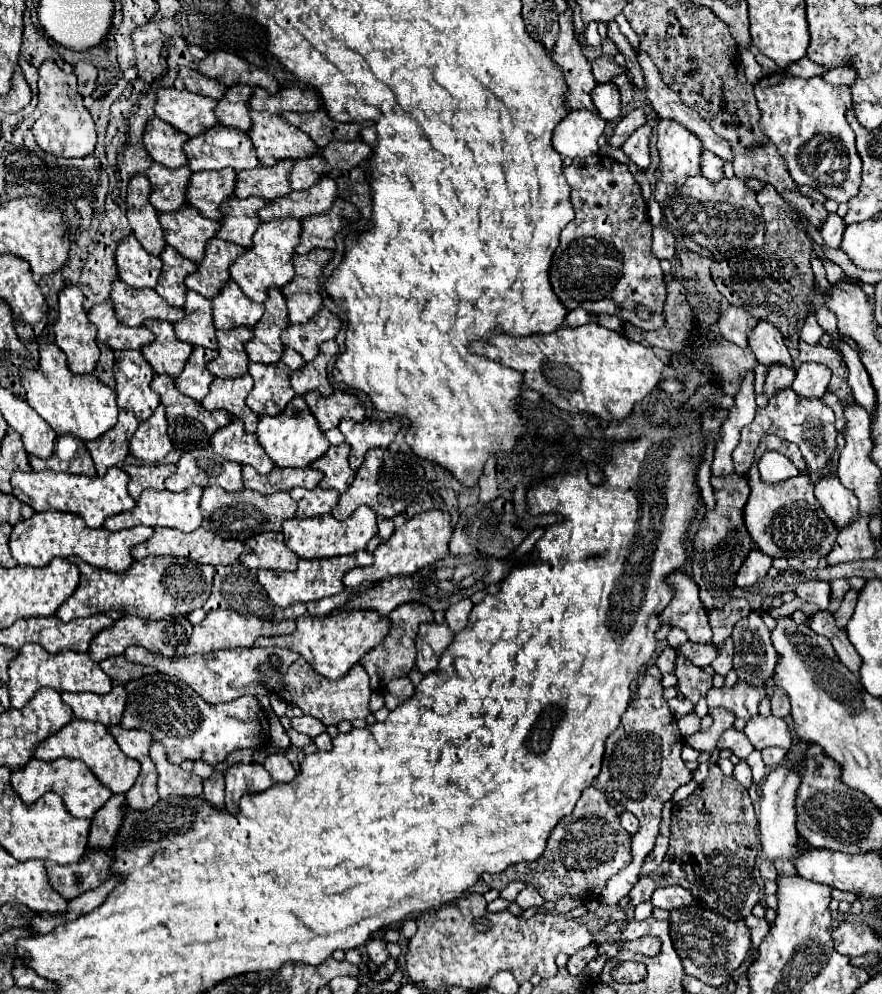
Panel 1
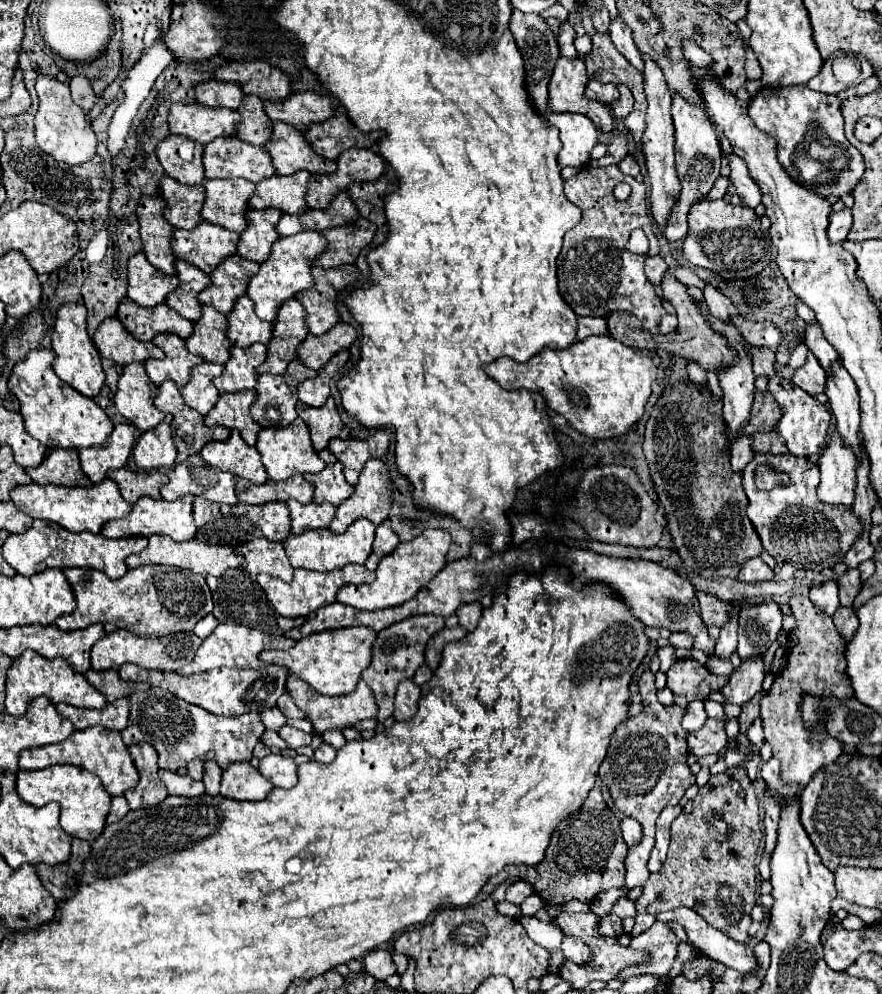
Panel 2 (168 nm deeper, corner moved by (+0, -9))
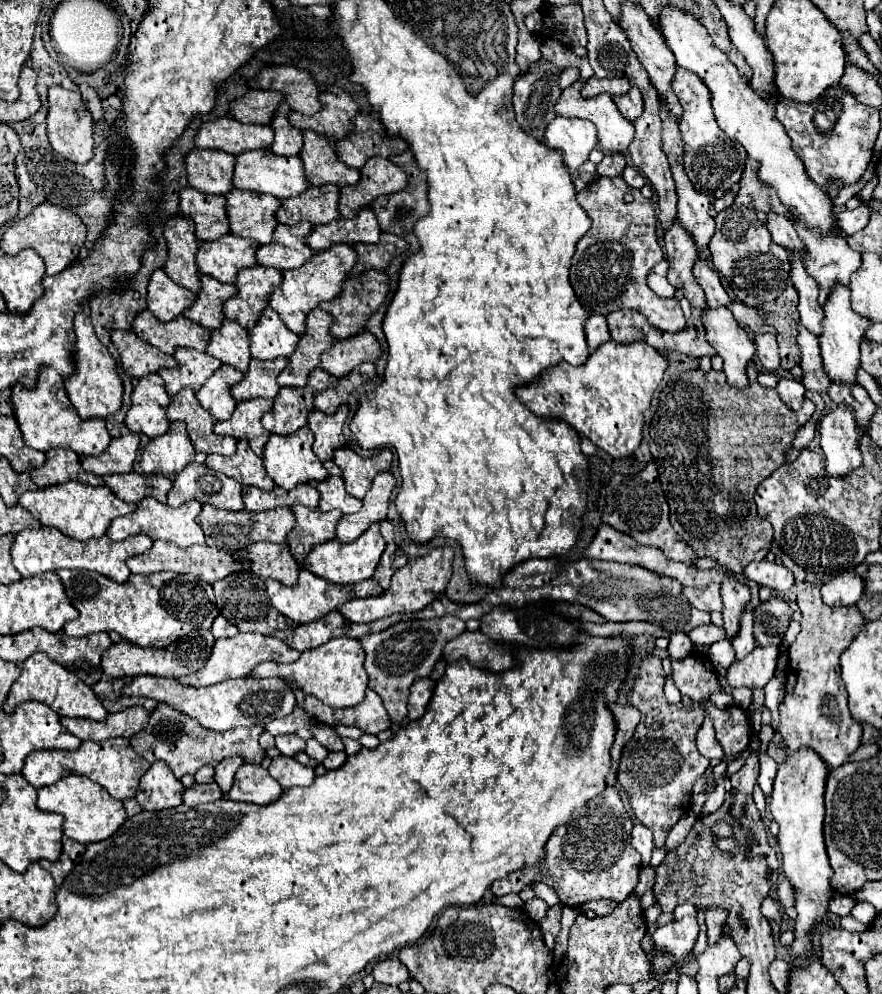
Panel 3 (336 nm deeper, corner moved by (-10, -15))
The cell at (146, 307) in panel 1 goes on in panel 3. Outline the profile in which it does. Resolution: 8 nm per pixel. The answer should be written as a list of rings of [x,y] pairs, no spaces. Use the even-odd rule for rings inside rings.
[[[143,310],[133,324],[133,332],[163,354],[173,354],[177,348],[205,350],[211,340],[211,330],[179,316],[171,322],[159,322],[149,310]]]

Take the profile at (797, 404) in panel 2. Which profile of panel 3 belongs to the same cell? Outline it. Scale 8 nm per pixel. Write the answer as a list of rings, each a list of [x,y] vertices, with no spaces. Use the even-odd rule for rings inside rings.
[[[781,378],[779,386],[777,386],[777,394],[781,396],[781,400],[791,406],[791,408],[801,408],[803,404],[803,394],[805,394],[805,388],[799,380],[793,380],[793,378]]]

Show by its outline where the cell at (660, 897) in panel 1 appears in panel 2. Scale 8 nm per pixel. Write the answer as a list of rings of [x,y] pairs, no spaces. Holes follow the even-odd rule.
[[[681,906],[681,908],[661,912],[655,918],[661,922],[673,920],[673,922],[681,924],[689,936],[689,942],[693,942],[693,946],[703,950],[705,956],[719,960],[721,964],[725,964],[725,966],[729,966],[741,974],[747,974],[747,972],[757,968],[753,950],[749,946],[733,942],[721,930],[715,930],[713,926],[709,926],[695,910]]]

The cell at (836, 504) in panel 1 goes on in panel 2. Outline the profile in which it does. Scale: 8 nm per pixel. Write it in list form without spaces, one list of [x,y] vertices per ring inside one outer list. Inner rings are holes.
[[[837,432],[831,434],[829,446],[819,456],[821,482],[817,486],[817,498],[833,506],[853,506],[855,500],[855,454],[843,446]]]

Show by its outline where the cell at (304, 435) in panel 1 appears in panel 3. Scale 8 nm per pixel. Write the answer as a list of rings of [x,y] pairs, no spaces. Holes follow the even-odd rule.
[[[305,426],[293,434],[281,436],[281,434],[271,434],[269,442],[265,444],[265,454],[263,454],[263,464],[267,474],[271,476],[271,480],[283,488],[283,490],[291,490],[297,484],[303,482],[311,482],[311,480],[325,480],[327,478],[327,470],[323,468],[323,464],[319,462],[319,458],[313,454],[311,450],[313,444],[313,432]]]

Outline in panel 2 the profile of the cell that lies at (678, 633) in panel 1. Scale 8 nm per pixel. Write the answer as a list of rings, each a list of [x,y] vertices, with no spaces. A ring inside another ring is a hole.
[[[673,632],[671,638],[669,638],[669,642],[671,642],[673,648],[693,648],[693,638],[689,638],[687,634]]]

